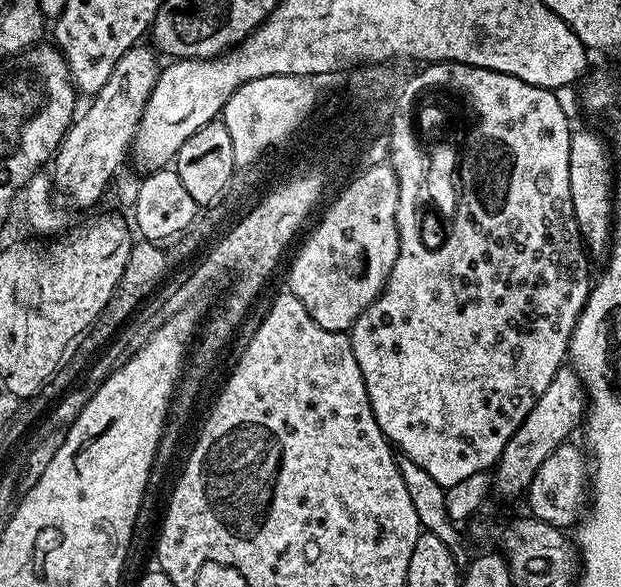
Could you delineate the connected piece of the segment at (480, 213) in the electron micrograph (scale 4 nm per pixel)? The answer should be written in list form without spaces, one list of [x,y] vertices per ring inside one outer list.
[[[456,61],[429,63],[422,69],[425,70],[413,74],[404,82],[408,85],[409,89],[417,89],[417,85],[425,85],[425,81],[453,81],[453,85],[461,85],[461,89],[465,89],[465,93],[469,93],[468,104],[477,112],[477,122],[474,123],[473,130],[470,131],[469,138],[465,141],[465,147],[463,143],[463,152],[459,157],[459,196],[457,199],[456,213],[451,217],[453,226],[449,229],[449,238],[447,238],[438,249],[429,248],[429,245],[426,245],[427,241],[425,237],[417,241],[417,237],[421,233],[413,233],[413,229],[397,229],[399,231],[399,255],[395,259],[395,267],[391,267],[391,275],[387,279],[387,283],[383,287],[381,295],[367,306],[363,311],[363,315],[359,315],[359,319],[355,319],[353,328],[348,330],[347,336],[351,347],[355,351],[355,363],[359,363],[359,371],[363,371],[363,383],[367,387],[369,406],[373,408],[375,419],[379,423],[379,427],[385,432],[385,436],[389,438],[390,442],[392,442],[404,456],[410,457],[423,471],[427,471],[427,474],[431,475],[431,478],[435,479],[437,484],[448,487],[455,483],[460,483],[463,479],[470,478],[471,475],[475,475],[476,473],[484,473],[492,470],[494,466],[496,466],[499,455],[507,443],[507,439],[511,439],[511,435],[515,435],[515,431],[521,426],[523,419],[527,419],[531,407],[535,407],[539,395],[543,395],[543,391],[547,391],[551,379],[555,379],[555,375],[566,364],[569,340],[575,331],[575,323],[579,319],[579,315],[583,311],[583,307],[589,298],[591,277],[589,281],[588,259],[590,260],[590,258],[587,256],[585,242],[581,240],[581,232],[577,226],[575,211],[571,203],[571,128],[569,129],[569,117],[565,114],[565,109],[561,106],[560,99],[557,98],[560,96],[558,96],[554,90],[535,87],[523,79],[515,79],[515,75],[507,75],[506,73],[491,71],[490,69],[480,69],[474,65],[459,65]]]

